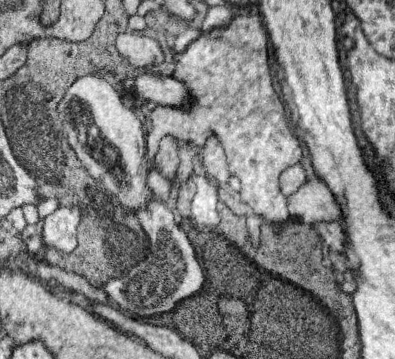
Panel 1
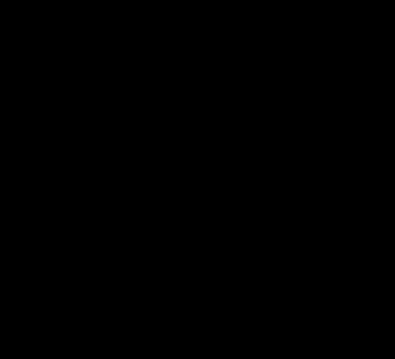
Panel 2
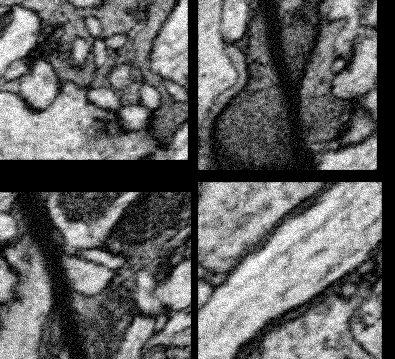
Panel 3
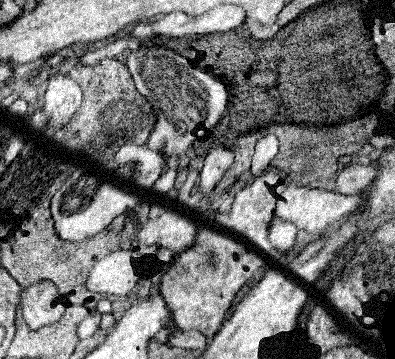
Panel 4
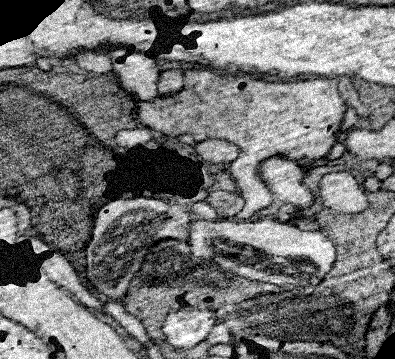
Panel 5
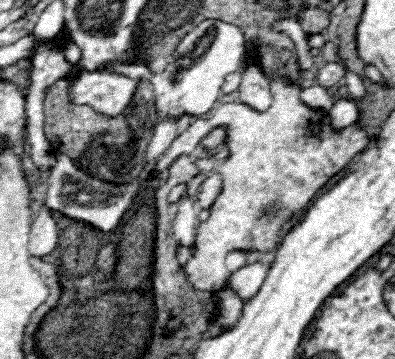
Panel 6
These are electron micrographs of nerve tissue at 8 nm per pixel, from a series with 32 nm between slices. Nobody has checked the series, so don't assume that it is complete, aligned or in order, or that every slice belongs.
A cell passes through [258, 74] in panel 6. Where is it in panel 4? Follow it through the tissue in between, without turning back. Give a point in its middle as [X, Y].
[177, 228]

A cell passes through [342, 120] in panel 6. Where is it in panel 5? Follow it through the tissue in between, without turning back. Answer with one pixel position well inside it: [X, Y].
[349, 117]

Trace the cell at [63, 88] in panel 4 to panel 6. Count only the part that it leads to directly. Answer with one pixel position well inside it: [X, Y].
[109, 94]

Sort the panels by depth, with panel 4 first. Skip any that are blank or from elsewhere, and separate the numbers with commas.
4, 5, 1, 3, 6

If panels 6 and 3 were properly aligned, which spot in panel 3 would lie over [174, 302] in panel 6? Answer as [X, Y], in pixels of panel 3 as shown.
[313, 107]

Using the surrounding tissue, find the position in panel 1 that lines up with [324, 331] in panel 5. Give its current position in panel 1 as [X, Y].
[12, 117]

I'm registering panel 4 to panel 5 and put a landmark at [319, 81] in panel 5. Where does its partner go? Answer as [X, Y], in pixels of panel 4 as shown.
[217, 320]

